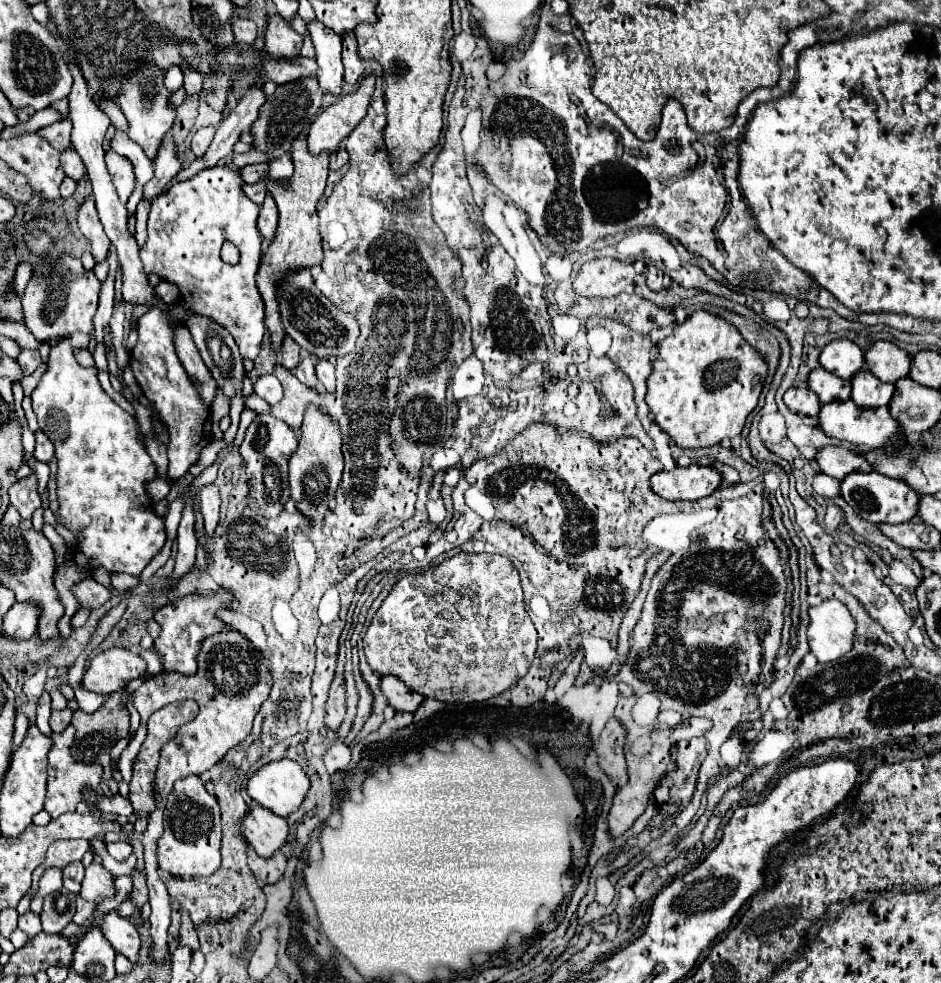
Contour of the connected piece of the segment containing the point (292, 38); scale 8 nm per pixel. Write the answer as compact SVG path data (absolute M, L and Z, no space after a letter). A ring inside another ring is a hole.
M269 17L265 29L265 51L277 59L293 59L301 53L303 37L295 33L281 17Z

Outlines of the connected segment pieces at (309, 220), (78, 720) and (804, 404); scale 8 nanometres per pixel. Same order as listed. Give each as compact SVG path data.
M303 137L295 139L291 147L291 157L295 165L295 173L289 177L289 187L277 187L269 185L269 193L273 195L277 207L279 207L279 227L277 235L267 247L261 267L257 271L257 287L265 303L265 325L271 335L271 349L273 353L279 353L279 347L285 339L281 315L279 315L279 303L277 303L277 287L283 281L283 275L287 271L295 271L295 267L313 267L323 261L323 237L319 235L319 221L317 221L317 201L321 199L325 191L325 181L329 173L329 155L311 155L307 151L307 143Z
M111 693L105 701L103 707L99 707L95 713L85 713L85 711L75 711L73 713L73 727L75 727L75 741L71 745L71 755L79 759L81 763L103 763L107 767L109 763L109 749L113 747L115 735L125 737L129 731L129 711L121 707L121 703L127 701L127 693Z
M791 387L785 393L783 401L793 413L799 413L799 415L819 415L821 411L821 403L809 387Z

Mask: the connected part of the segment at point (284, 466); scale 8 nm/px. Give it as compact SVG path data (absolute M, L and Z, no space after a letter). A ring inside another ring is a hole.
M269 413L257 415L253 423L247 429L245 441L239 447L239 455L245 461L247 477L249 477L249 493L247 493L247 505L255 515L259 517L279 517L279 513L285 509L285 503L289 501L289 459L297 449L297 435L291 427L287 427L281 419L271 417Z

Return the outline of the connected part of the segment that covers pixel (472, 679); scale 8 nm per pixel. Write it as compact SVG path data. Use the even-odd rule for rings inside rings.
M459 553L441 565L403 577L377 609L363 649L373 671L399 677L407 687L445 703L473 703L491 699L515 685L531 667L537 649L537 631L523 607L519 571L503 555Z

